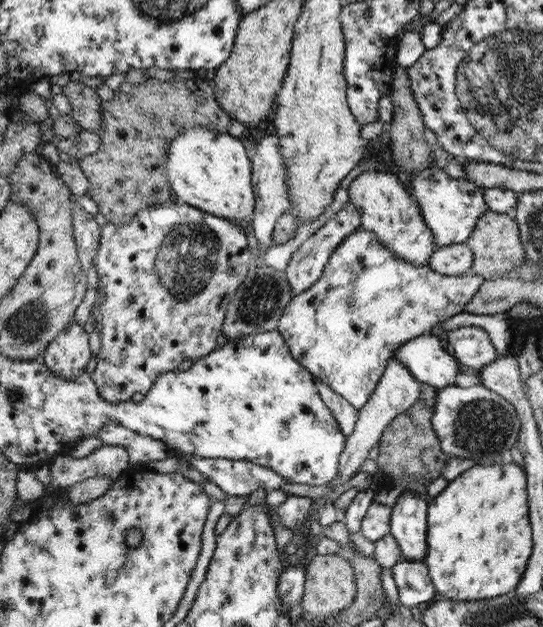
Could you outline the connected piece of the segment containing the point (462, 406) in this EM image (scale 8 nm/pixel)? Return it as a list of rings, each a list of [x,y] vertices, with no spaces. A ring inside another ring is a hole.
[[[481,384],[463,388],[458,385],[450,385],[437,389],[437,400],[431,423],[440,441],[440,448],[450,457],[469,458],[480,465],[492,463],[492,456],[510,450],[518,440],[520,430],[519,414],[514,410],[511,402],[506,402],[497,391]]]

